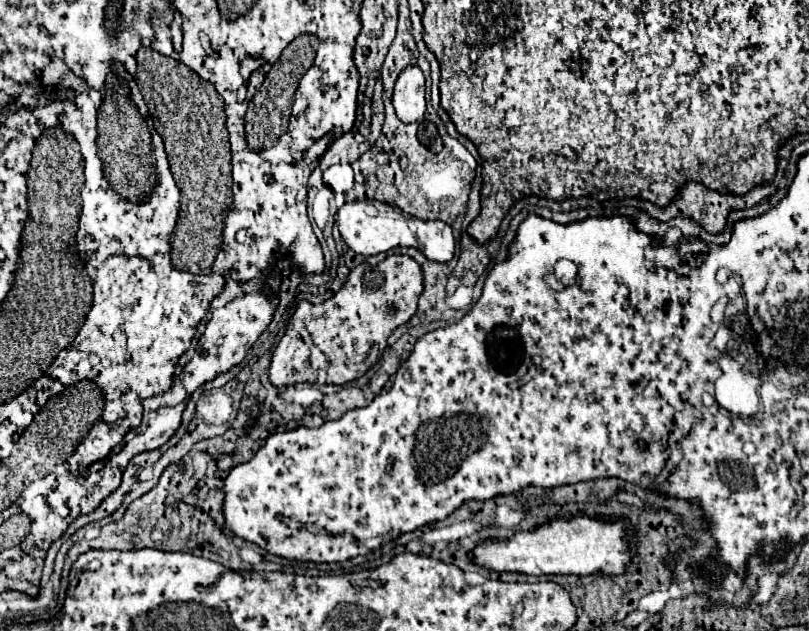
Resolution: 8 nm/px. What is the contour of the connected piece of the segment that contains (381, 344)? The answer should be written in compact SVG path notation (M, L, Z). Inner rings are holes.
M393 254L375 268L367 262L355 266L343 288L329 300L321 304L311 304L307 300L299 302L285 336L273 352L269 382L277 388L299 382L345 384L363 376L381 358L391 332L415 314L421 292L423 272L411 256ZM305 336L325 354L325 368L311 368L311 348Z

